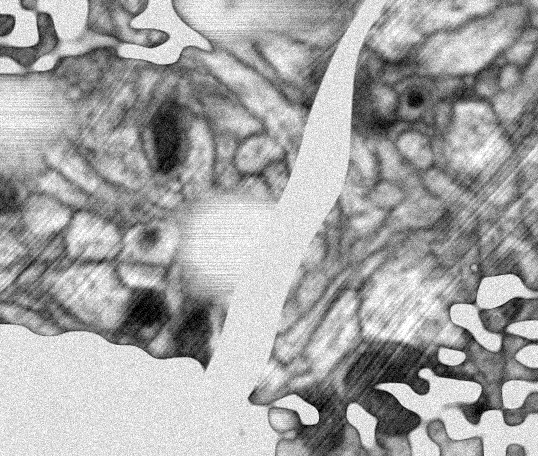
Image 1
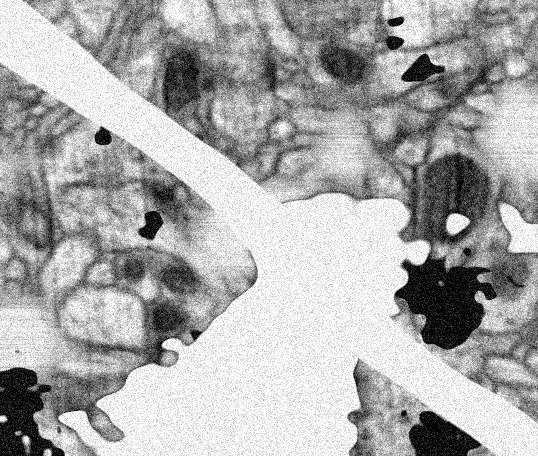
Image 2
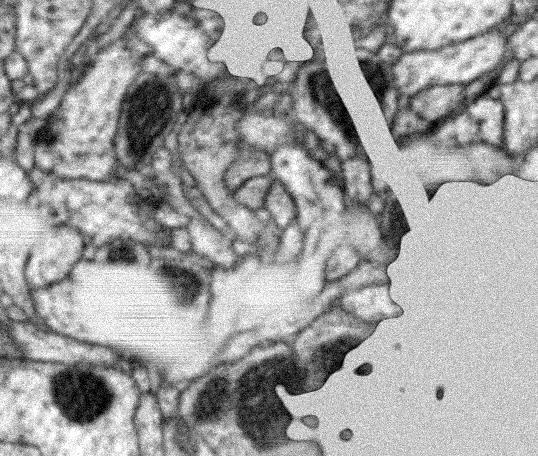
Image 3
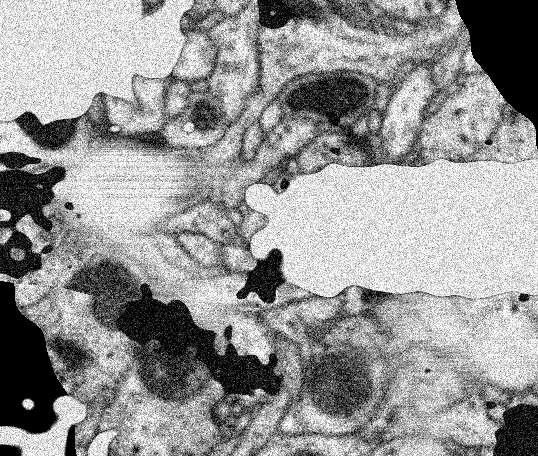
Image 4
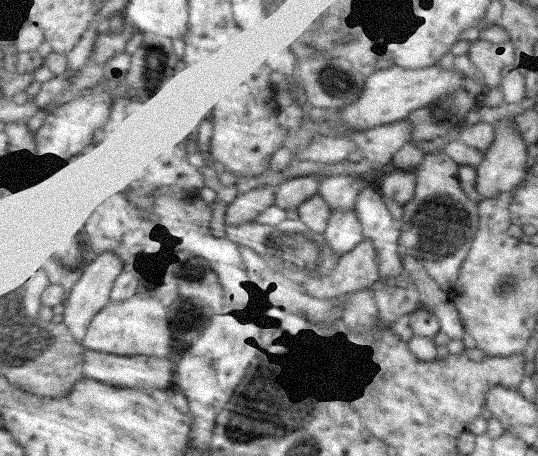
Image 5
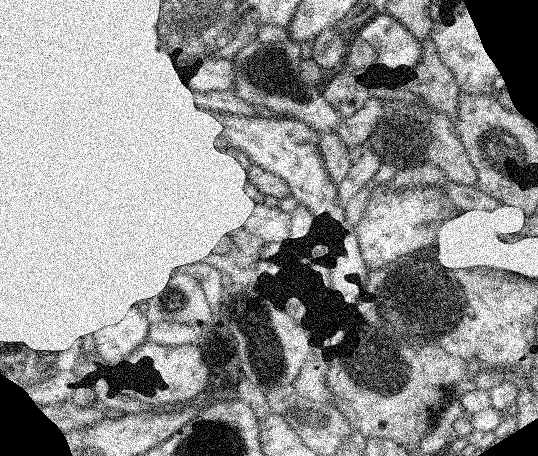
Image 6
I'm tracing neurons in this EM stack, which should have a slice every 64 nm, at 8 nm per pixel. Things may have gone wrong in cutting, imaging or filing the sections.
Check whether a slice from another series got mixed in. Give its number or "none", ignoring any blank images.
none

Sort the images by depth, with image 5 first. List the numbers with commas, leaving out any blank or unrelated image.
5, 2, 3, 4, 6, 1

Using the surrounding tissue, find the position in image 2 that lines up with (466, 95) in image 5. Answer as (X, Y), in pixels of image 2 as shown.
(467, 71)

